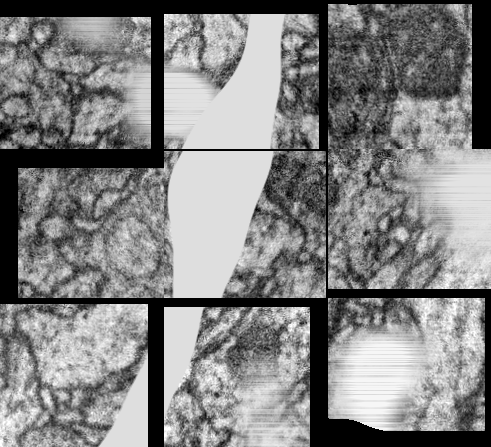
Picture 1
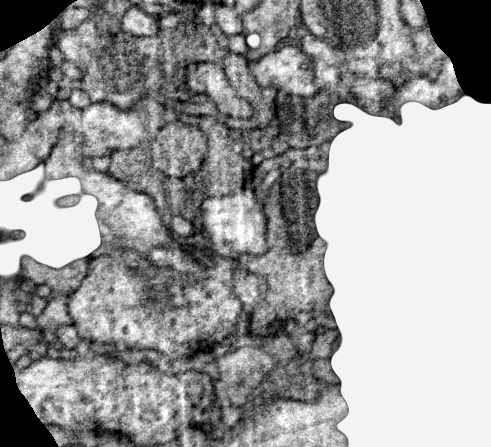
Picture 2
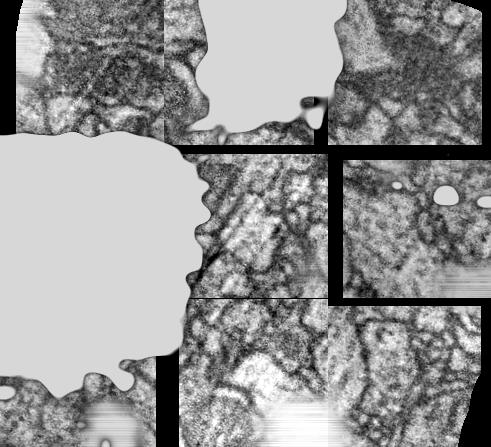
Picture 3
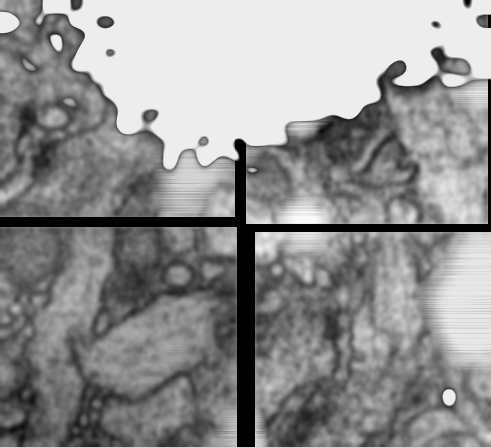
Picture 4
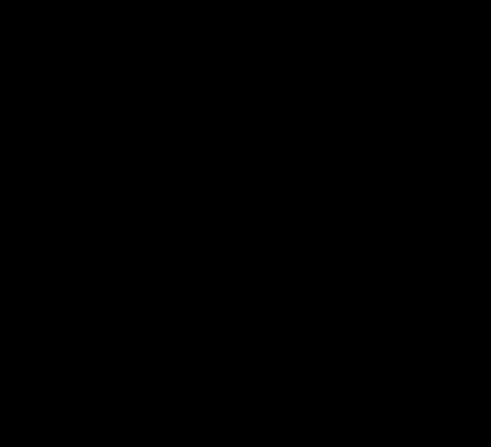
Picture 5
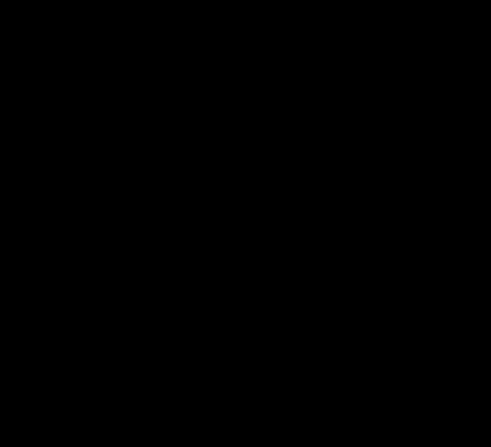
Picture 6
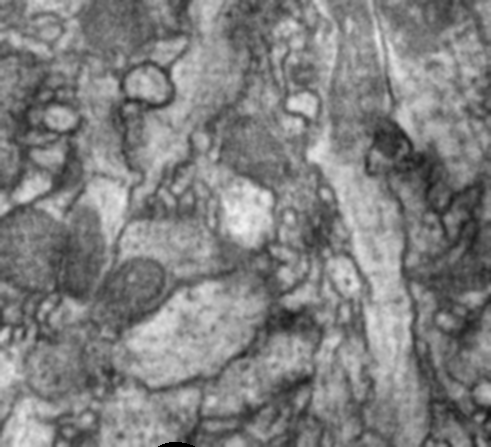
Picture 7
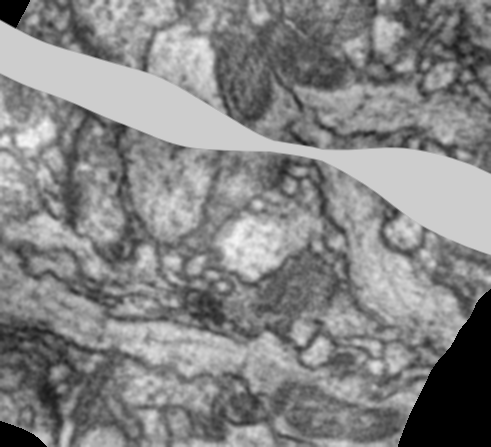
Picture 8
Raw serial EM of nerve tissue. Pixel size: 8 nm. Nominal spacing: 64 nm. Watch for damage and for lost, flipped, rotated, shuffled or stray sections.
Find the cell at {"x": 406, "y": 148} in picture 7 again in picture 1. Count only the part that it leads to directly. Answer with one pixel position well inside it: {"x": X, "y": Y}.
{"x": 408, "y": 161}

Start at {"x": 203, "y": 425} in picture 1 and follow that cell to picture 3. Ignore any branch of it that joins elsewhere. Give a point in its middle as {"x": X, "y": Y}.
{"x": 431, "y": 317}

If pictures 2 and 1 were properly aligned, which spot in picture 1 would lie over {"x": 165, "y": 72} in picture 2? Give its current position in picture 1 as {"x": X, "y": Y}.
{"x": 60, "y": 218}

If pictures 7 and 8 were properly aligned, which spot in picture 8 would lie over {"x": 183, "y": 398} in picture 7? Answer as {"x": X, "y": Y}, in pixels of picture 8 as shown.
{"x": 132, "y": 59}

